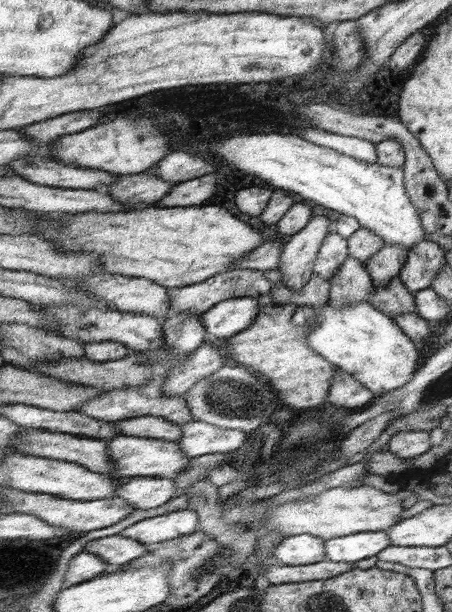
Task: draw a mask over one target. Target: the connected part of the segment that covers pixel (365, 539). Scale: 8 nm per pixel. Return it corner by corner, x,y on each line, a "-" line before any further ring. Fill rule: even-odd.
360,532
325,541
325,558
333,562
355,563
380,555
385,548
392,547
388,532

